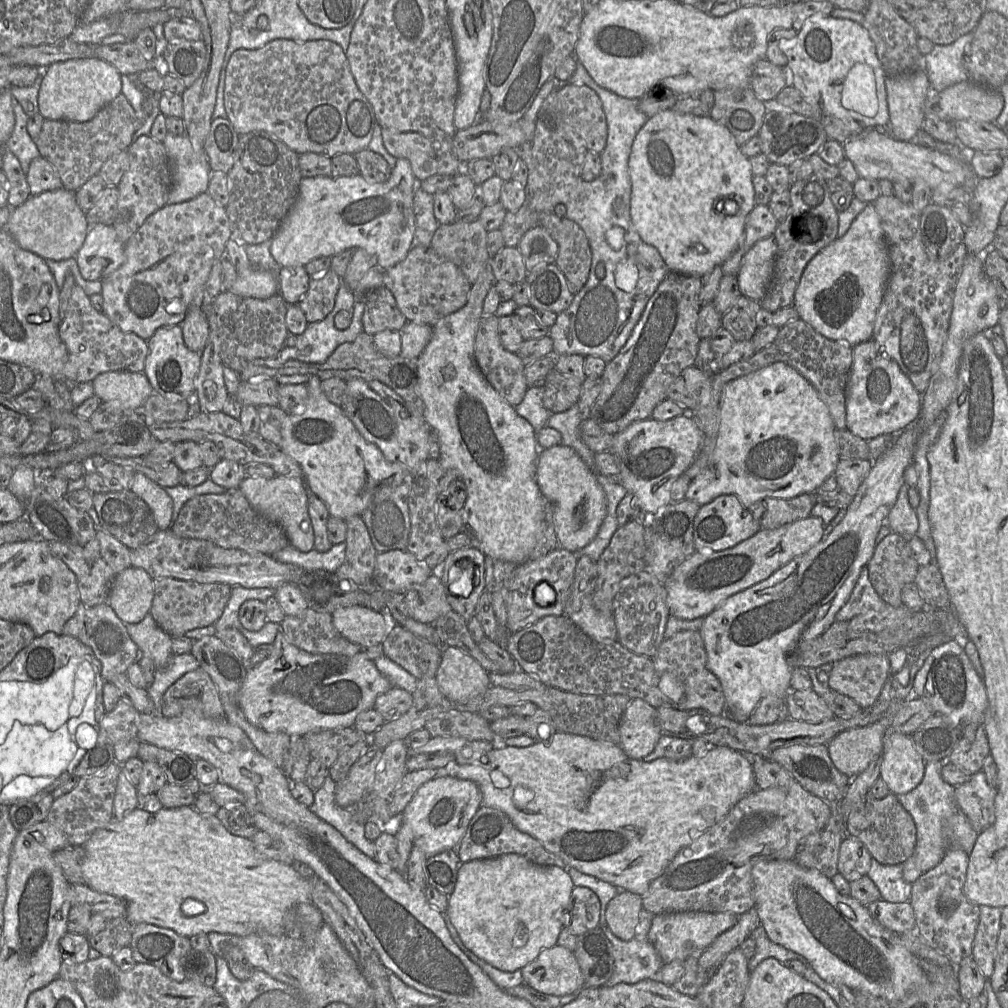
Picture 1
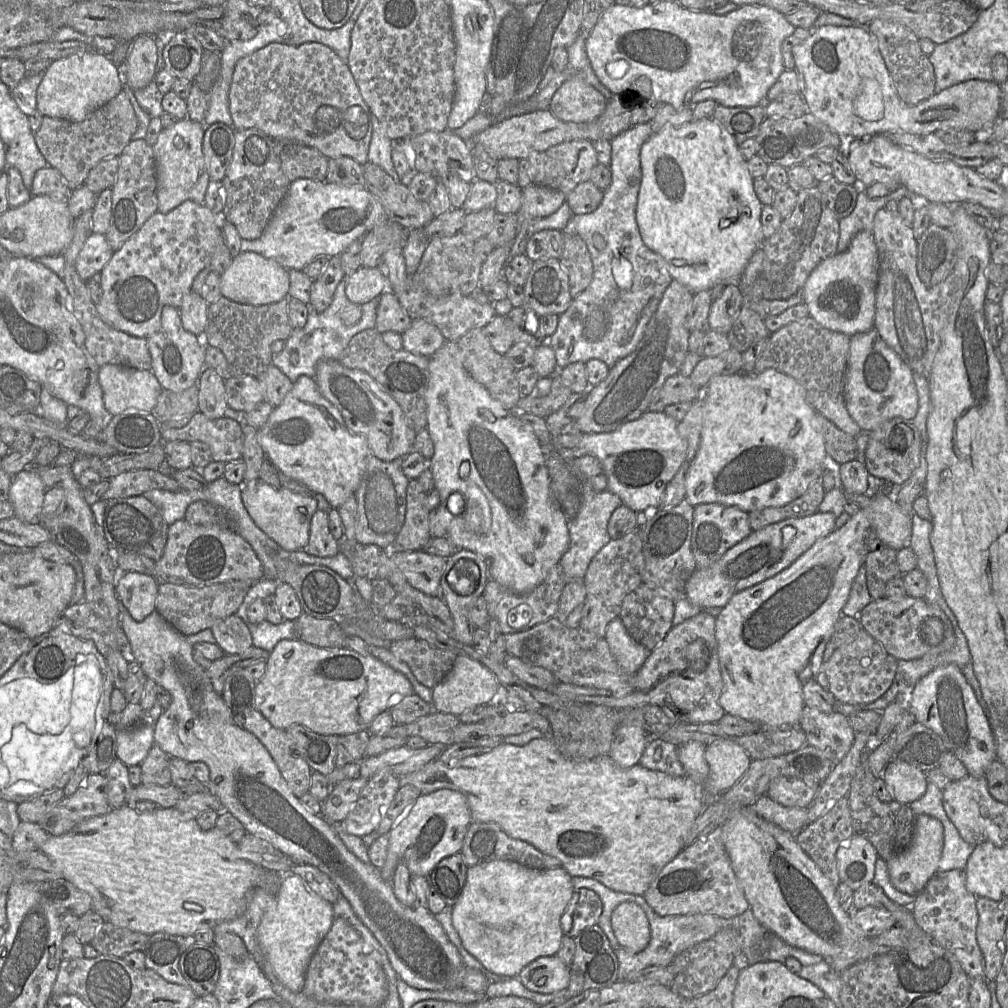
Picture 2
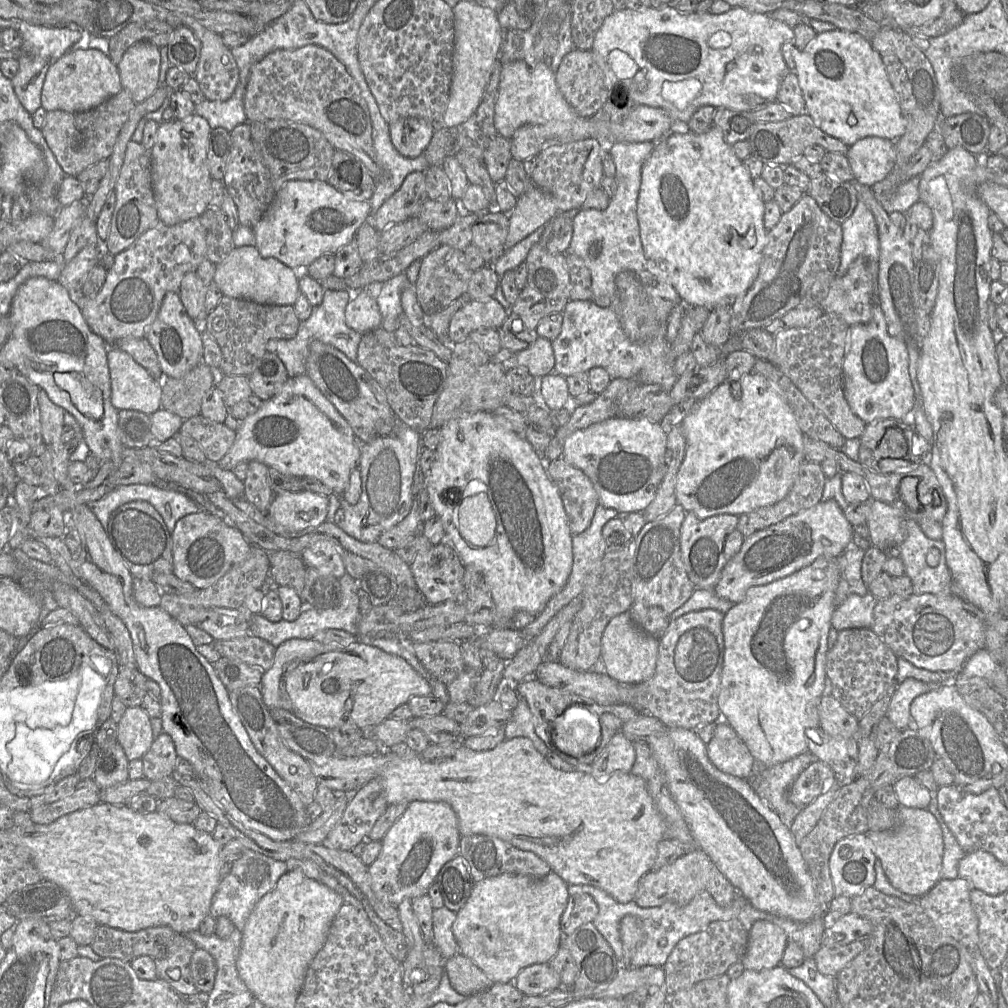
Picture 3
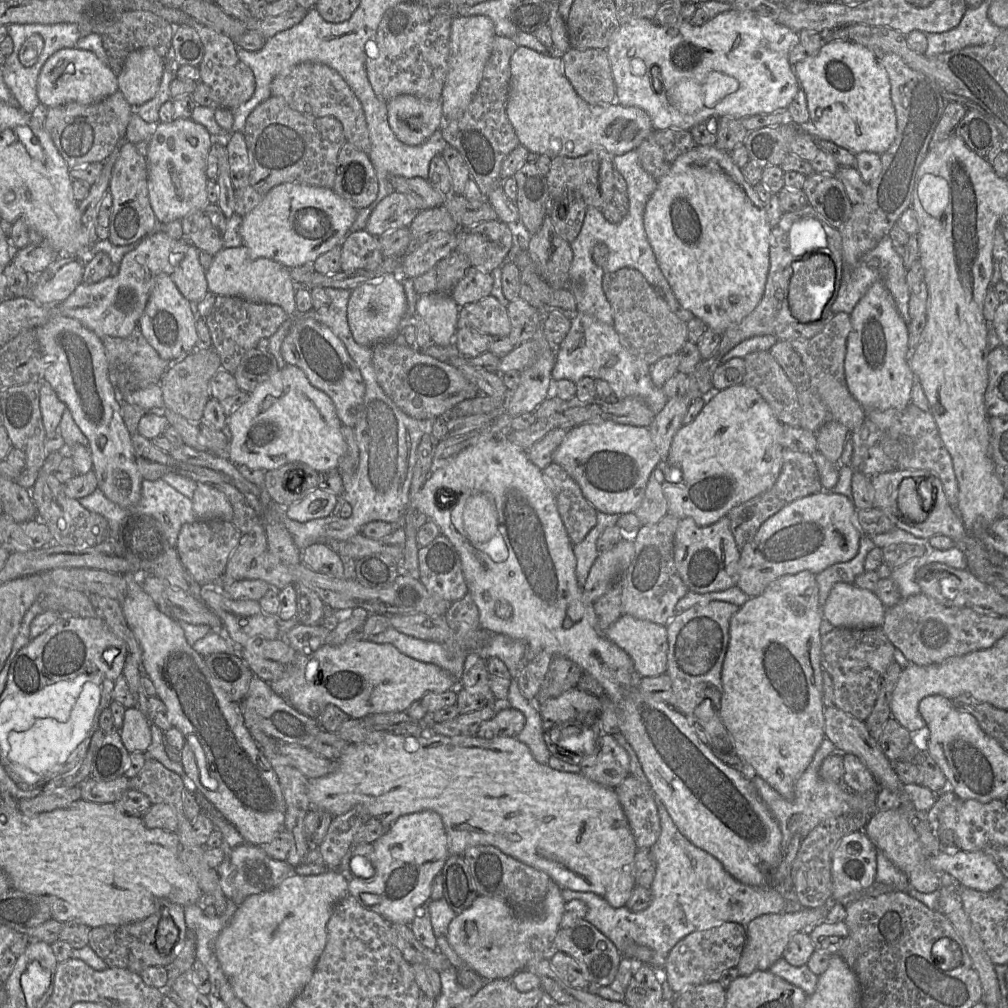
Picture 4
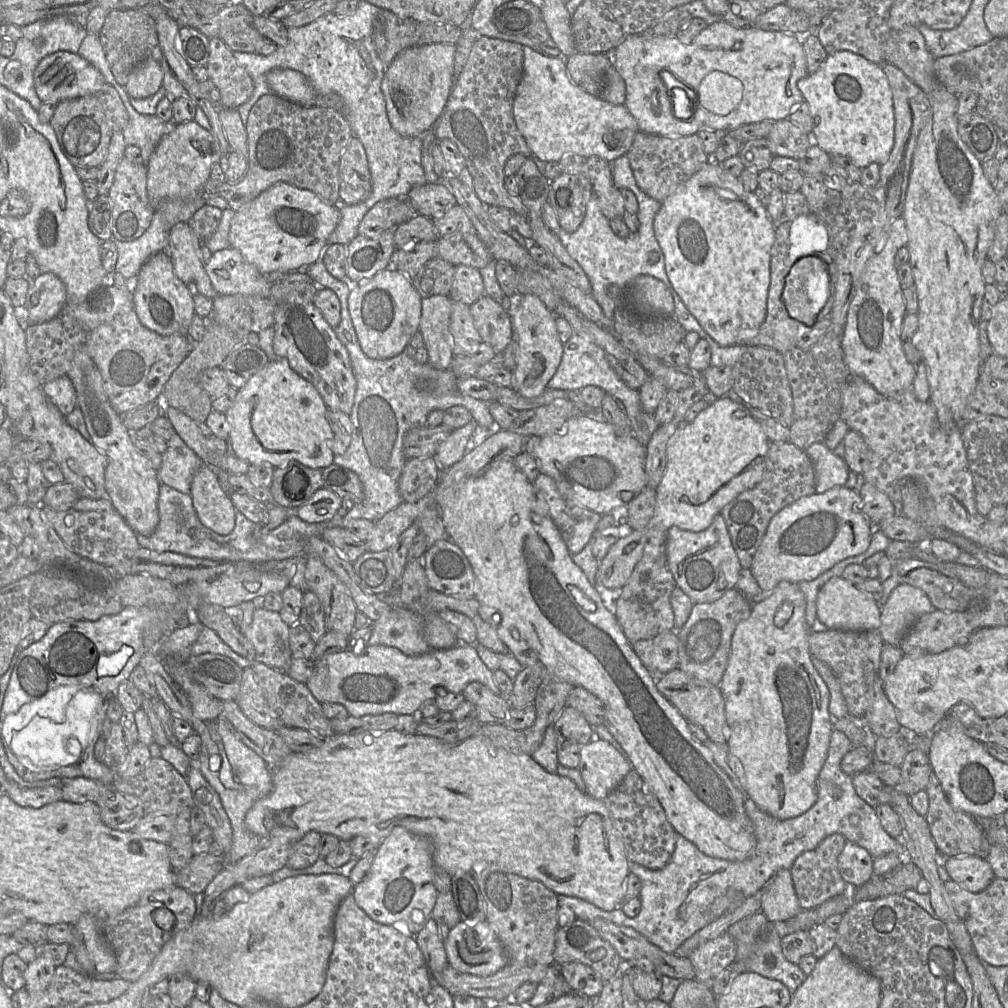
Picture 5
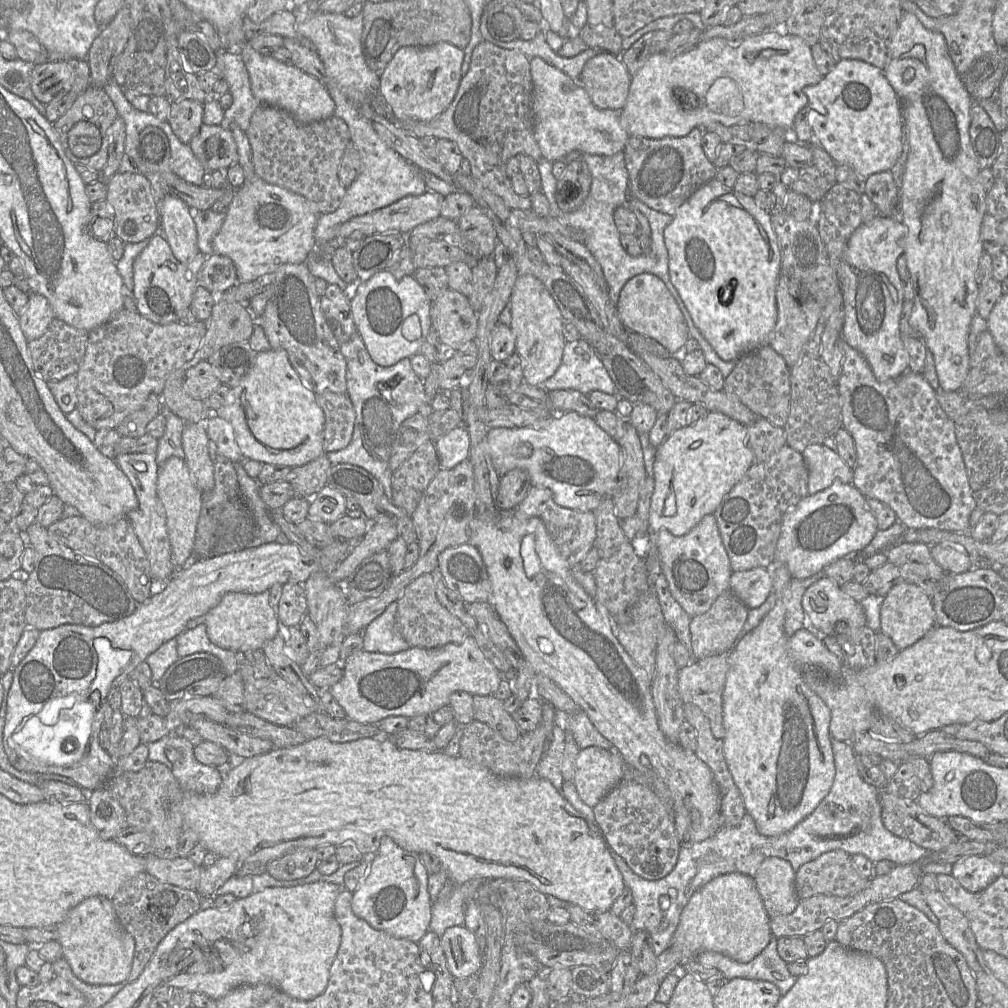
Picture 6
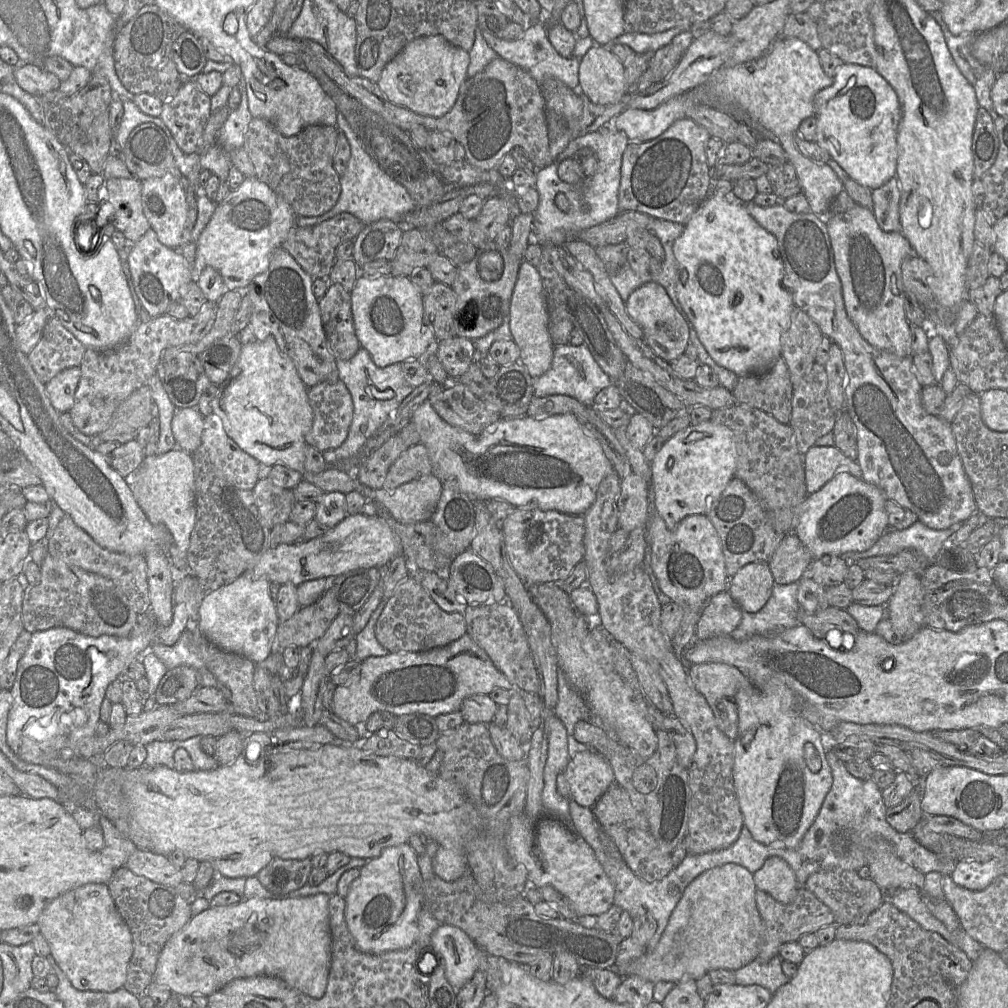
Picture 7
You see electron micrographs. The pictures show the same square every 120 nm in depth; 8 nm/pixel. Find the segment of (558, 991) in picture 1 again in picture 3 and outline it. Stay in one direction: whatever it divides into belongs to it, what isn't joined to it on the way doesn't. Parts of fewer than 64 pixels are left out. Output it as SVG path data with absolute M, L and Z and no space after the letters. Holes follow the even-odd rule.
M542 963L522 969L516 976L514 985L523 995L537 996L561 987L561 980L549 963Z

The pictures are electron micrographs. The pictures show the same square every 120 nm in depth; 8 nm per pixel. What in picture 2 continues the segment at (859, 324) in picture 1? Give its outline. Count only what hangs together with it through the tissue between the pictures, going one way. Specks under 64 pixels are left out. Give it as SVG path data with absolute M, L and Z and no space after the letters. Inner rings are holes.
M861 231L853 238L845 252L837 253L821 262L807 278L803 291L803 303L808 307L809 317L815 319L824 328L849 337L870 330L874 327L878 277L879 253L873 232Z

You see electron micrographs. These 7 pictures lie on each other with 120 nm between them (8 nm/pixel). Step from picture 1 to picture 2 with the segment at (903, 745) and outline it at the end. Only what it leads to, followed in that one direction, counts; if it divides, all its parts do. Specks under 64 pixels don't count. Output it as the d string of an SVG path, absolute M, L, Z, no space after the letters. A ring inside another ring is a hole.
M898 759L887 764L882 778L893 799L907 805L921 798L927 788L926 772Z

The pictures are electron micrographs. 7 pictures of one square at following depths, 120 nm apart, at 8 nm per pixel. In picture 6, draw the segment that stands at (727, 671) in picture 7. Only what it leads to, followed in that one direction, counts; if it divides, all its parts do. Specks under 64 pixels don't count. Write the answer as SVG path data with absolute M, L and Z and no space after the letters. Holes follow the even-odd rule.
M728 653L694 660L689 665L679 669L678 691L684 703L693 703L707 716L711 732L716 739L725 737L723 724L723 691L726 675L729 669Z

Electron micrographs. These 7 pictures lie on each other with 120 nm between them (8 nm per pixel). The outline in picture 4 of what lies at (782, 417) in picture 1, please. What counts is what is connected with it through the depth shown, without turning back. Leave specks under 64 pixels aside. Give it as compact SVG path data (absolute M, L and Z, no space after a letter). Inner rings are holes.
M738 384L719 391L689 424L682 425L675 434L667 457L671 474L667 472L663 493L668 503L668 514L679 520L691 517L700 527L716 523L728 512L769 490L776 482L783 458L780 435L783 424L756 389Z

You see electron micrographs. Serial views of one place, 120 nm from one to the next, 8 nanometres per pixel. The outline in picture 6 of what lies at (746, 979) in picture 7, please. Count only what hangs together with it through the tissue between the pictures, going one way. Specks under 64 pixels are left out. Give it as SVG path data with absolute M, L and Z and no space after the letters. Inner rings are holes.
M773 935L761 953L747 963L737 962L713 951L701 952L697 960L704 966L720 971L727 981L733 978L745 978L771 982L779 989L781 995L785 995L797 979L790 975L788 964L779 956L777 938Z

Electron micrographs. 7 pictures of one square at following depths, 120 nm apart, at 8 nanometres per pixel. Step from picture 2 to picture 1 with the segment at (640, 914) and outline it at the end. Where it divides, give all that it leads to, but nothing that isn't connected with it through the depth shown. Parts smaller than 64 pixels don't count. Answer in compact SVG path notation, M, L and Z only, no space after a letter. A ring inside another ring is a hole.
M620 890L607 905L605 911L607 925L615 936L629 941L634 937L642 909L640 895Z

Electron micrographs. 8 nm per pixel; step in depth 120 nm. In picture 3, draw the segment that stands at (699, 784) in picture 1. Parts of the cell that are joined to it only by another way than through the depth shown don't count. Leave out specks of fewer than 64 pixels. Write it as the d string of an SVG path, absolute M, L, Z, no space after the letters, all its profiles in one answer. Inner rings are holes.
M723 719L716 722L712 739L706 744L711 763L721 772L749 779L754 758L737 733ZM516 737L513 739L505 739L503 742L498 744L495 748L491 750L486 750L486 751L474 751L470 748L467 748L463 744L430 744L424 751L422 752L416 752L411 750L407 745L406 742L399 743L393 747L386 748L386 749L391 749L394 753L396 753L400 757L400 761L398 763L392 765L387 769L386 771L382 772L377 778L381 782L385 795L386 795L386 800L388 802L388 805L391 804L397 804L401 802L412 802L415 800L422 800L422 801L443 801L448 803L453 810L456 812L456 815L458 817L458 826L459 826L459 832L461 836L465 835L472 835L472 834L485 834L485 835L491 835L498 837L502 839L505 842L510 843L511 845L515 846L518 849L525 850L525 851L531 851L544 859L550 866L552 871L554 871L556 874L558 874L567 884L582 884L582 885L591 885L594 887L597 887L603 891L605 891L607 894L609 894L611 897L613 897L617 902L619 903L628 903L630 901L634 900L635 894L638 889L639 882L647 872L649 872L654 865L656 856L657 856L657 846L658 844L665 839L665 833L666 833L666 825L663 820L663 817L661 816L660 812L658 811L657 807L655 806L655 803L650 796L646 783L645 781L638 777L633 775L632 773L613 773L609 777L603 779L603 780L598 780L595 777L593 777L590 773L588 773L585 770L575 770L572 772L565 772L559 769L554 768L546 759L545 756L541 755L537 749L534 747L532 741L528 738L524 737Z

